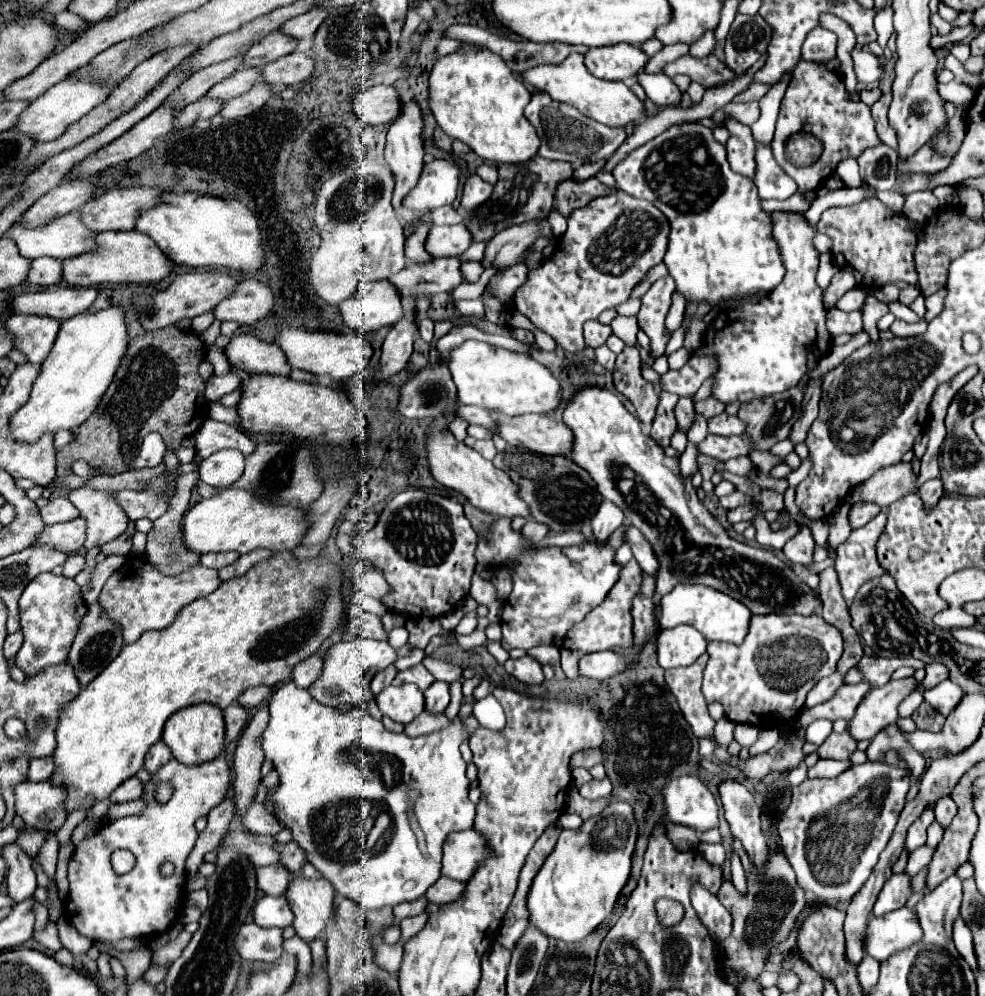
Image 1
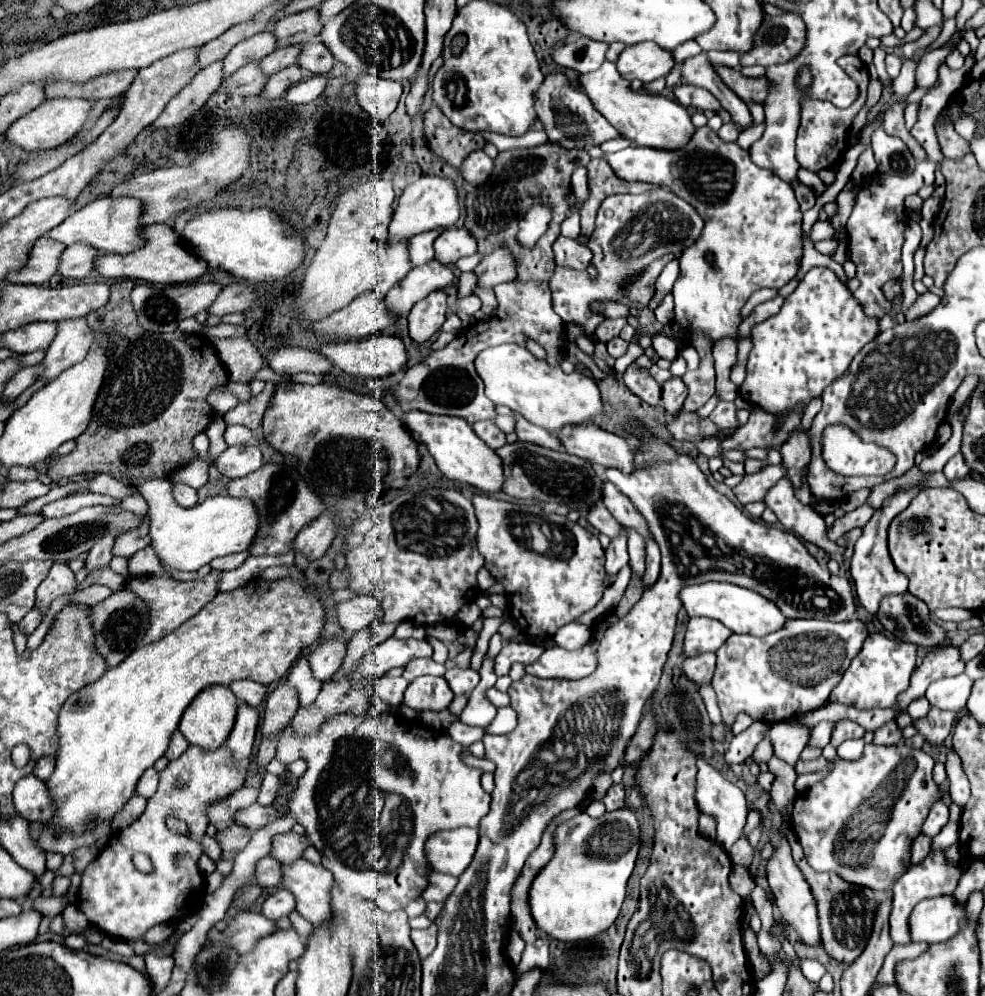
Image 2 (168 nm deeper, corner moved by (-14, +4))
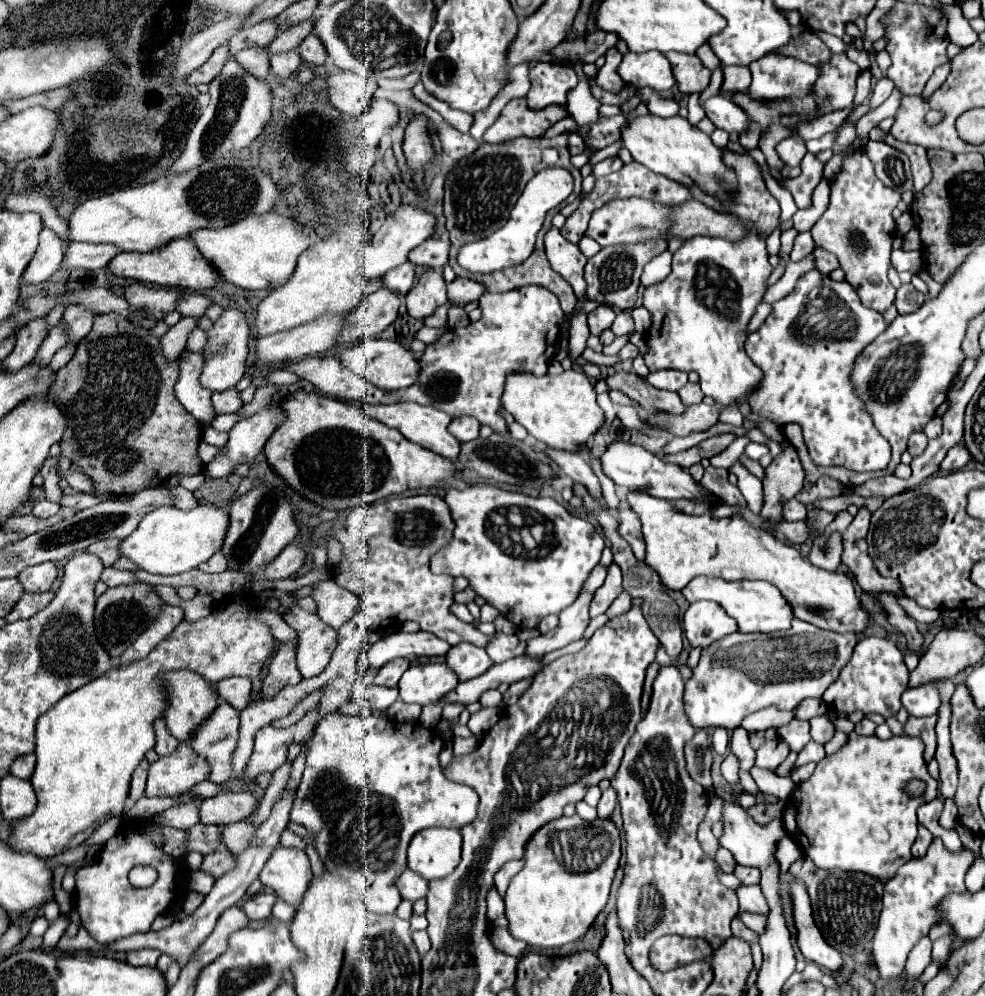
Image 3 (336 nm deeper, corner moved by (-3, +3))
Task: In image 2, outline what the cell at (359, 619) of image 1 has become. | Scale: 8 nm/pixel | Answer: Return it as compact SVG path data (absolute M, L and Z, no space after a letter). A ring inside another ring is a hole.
M356 595L336 603L336 617L346 635L354 635L356 631L368 627L380 613L378 601L370 595Z

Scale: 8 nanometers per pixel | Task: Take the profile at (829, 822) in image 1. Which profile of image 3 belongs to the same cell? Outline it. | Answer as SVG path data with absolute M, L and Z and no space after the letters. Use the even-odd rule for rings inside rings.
M849 734L847 746L839 752L825 756L813 776L797 784L795 792L789 796L783 810L783 824L787 834L791 834L799 844L803 854L821 870L843 870L843 872L863 872L877 880L889 880L895 872L911 860L911 846L917 836L917 808L931 802L937 796L937 780L927 772L923 760L923 742L911 736L893 736L889 740L867 738L859 734ZM911 780L921 780L927 784L925 792L919 796L909 796L907 784Z

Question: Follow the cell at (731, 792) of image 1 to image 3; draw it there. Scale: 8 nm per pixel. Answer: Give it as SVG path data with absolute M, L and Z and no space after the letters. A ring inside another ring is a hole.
M797 880L789 882L789 892L791 892L791 900L793 900L793 920L795 920L795 928L797 928L797 946L801 950L801 954L819 964L825 966L829 972L833 970L841 970L843 966L843 954L835 952L835 948L831 948L819 928L815 926L813 914L811 914L811 904L809 904L809 894L805 890L805 886Z

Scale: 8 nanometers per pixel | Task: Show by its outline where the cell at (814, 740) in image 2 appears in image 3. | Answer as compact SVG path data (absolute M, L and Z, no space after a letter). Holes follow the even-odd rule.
M793 718L793 720L791 720L789 724L785 724L785 726L779 726L779 728L777 728L777 734L779 734L781 738L785 738L785 742L789 744L789 748L791 748L793 752L801 752L803 746L811 740L811 736L809 736L809 722L797 720L797 718Z

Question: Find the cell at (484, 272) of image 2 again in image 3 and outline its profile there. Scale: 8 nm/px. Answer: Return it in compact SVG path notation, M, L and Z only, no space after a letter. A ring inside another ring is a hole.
M457 276L447 288L449 302L457 304L457 306L465 306L471 300L479 300L483 296L483 292L485 292L485 288L481 282L471 280L471 278L463 278L463 276Z

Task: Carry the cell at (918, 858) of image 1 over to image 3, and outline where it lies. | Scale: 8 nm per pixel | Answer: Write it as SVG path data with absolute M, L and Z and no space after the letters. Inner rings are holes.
M945 800L945 810L943 810L941 818L939 818L939 824L943 828L947 828L947 830L953 830L955 828L955 820L957 820L957 816L955 816L955 802L953 800Z

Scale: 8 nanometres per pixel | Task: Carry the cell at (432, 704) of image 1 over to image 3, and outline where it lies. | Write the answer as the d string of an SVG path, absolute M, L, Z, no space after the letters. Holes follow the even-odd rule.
M469 642L451 646L451 650L445 656L445 664L449 670L453 670L457 674L459 682L477 678L477 676L485 674L487 668L493 666L485 648L477 648Z

